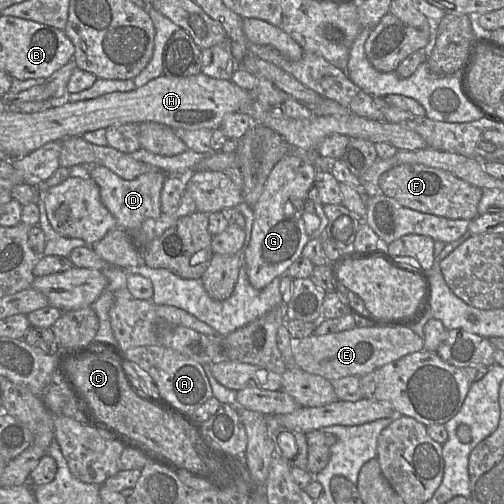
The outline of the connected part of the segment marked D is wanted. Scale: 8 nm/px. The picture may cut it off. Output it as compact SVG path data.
M88 165L89 177L97 184L100 190L100 199L103 205L113 215L116 225L125 230L132 230L148 218L157 219L161 216L161 191L166 177L162 171L151 171L138 176L133 180L125 180L101 165Z

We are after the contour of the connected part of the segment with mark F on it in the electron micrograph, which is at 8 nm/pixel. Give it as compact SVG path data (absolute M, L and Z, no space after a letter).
M402 164L391 168L379 178L382 193L406 208L448 219L473 220L478 214L482 188L474 186L439 168L423 164Z

